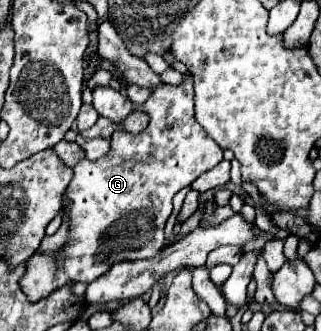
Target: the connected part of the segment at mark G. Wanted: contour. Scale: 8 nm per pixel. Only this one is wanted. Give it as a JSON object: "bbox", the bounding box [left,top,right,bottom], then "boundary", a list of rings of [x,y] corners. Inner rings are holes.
{"bbox":[20,73,224,303],"boundary":[[[184,73],[180,85],[158,85],[142,105],[134,105],[114,87],[94,87],[92,97],[94,109],[110,121],[122,121],[130,111],[140,109],[148,111],[150,123],[138,135],[114,135],[108,155],[74,165],[74,177],[62,195],[62,211],[68,217],[66,243],[56,257],[34,253],[20,279],[30,303],[38,303],[68,283],[92,283],[114,261],[154,257],[164,245],[164,227],[172,215],[174,195],[224,159],[218,143],[194,121],[190,73]]]}

